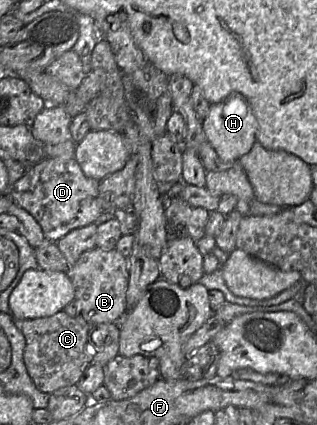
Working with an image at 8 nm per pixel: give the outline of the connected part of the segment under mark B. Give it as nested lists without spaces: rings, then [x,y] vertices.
[[[95,247],[84,252],[66,272],[74,290],[74,302],[80,316],[91,325],[118,323],[127,313],[126,293],[129,285],[128,259],[116,249],[104,250]]]

